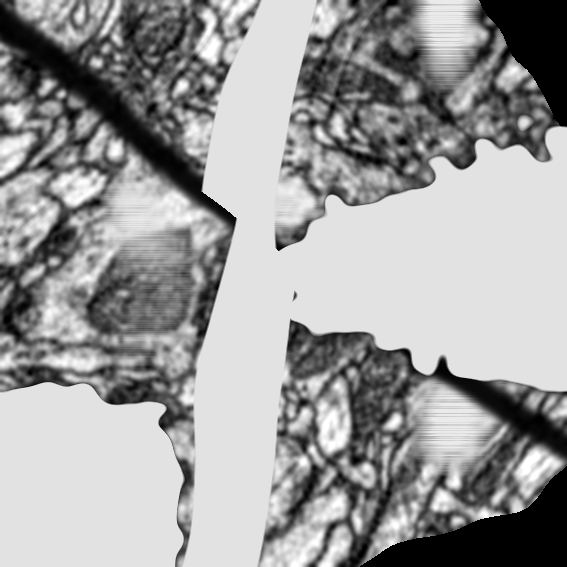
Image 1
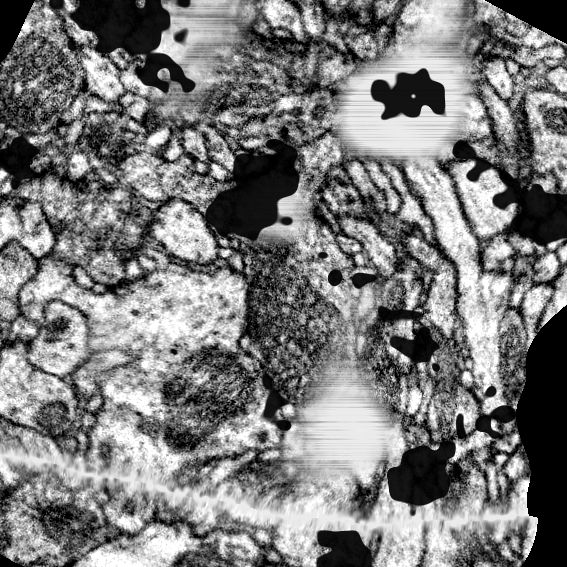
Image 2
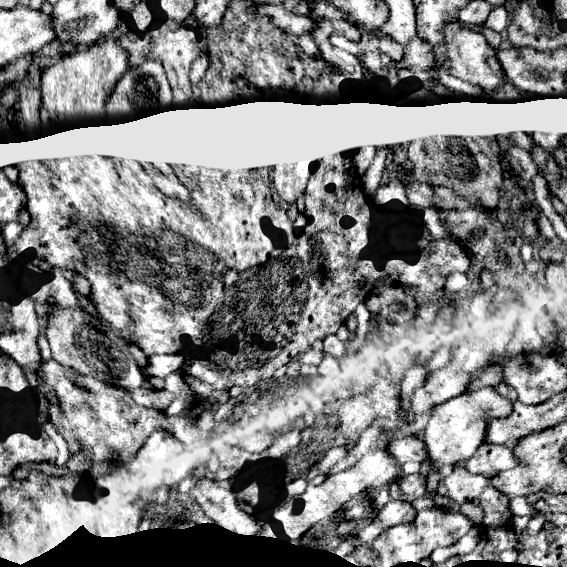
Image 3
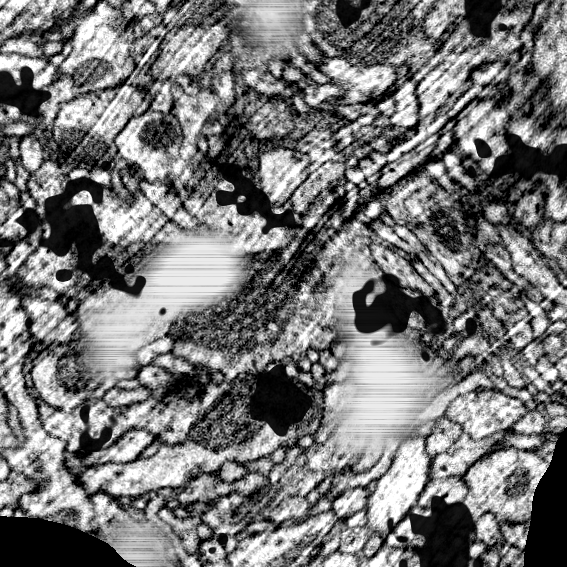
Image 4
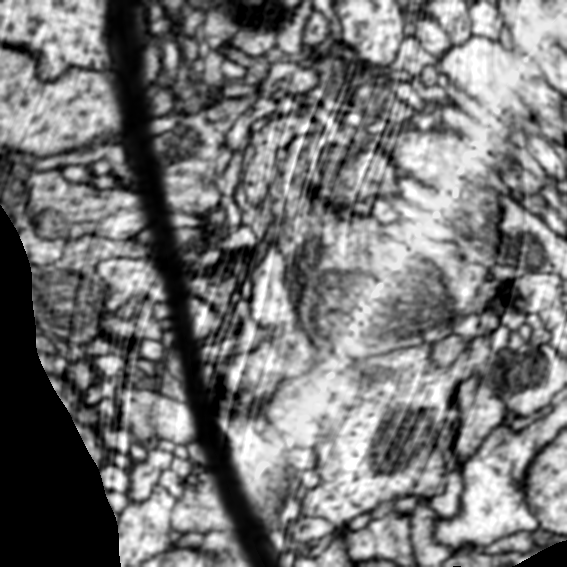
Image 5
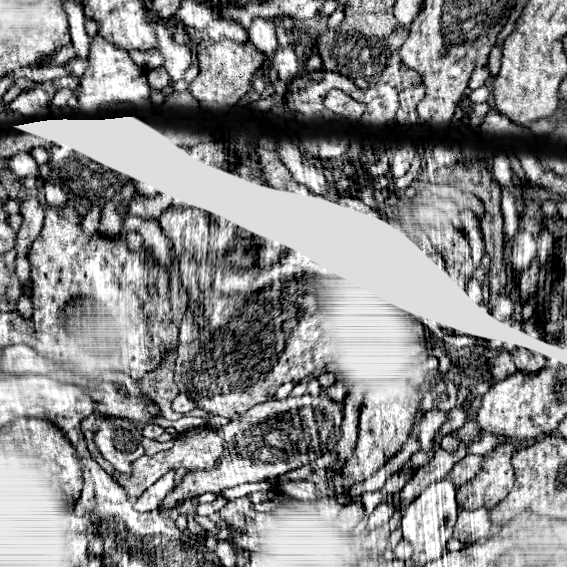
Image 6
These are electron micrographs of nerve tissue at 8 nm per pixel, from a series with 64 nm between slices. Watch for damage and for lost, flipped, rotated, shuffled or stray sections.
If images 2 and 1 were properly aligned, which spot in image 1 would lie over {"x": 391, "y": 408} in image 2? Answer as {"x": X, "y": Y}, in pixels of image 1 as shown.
{"x": 371, "y": 415}

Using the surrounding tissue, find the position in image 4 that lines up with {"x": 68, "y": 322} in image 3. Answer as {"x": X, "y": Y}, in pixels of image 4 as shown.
{"x": 53, "y": 347}

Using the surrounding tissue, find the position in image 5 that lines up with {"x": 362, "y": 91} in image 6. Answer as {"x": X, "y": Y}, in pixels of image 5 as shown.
{"x": 107, "y": 293}

